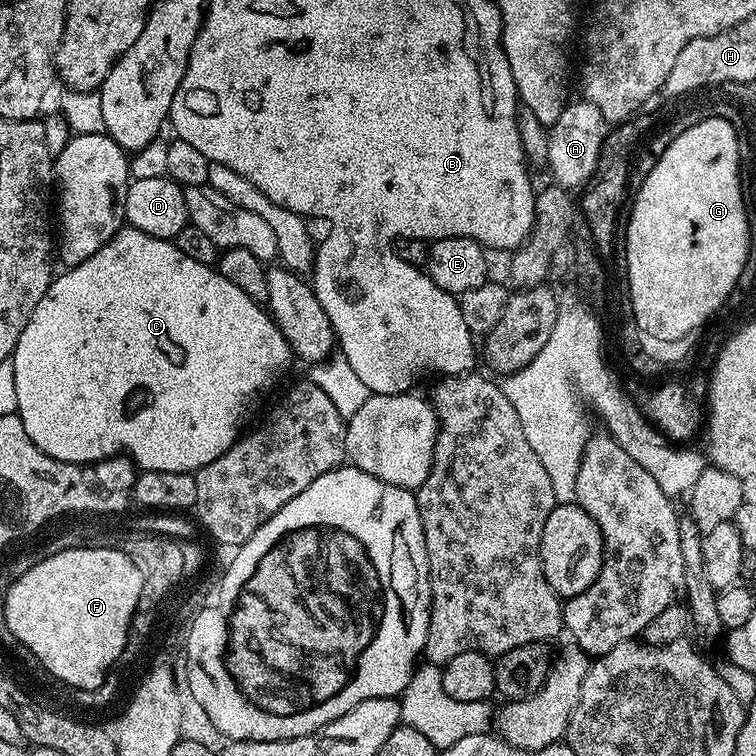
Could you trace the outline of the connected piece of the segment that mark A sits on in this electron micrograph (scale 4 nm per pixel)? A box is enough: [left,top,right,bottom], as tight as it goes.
[547,98,606,190]

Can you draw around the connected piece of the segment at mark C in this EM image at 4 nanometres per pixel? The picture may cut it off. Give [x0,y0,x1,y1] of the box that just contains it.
[10,226,293,474]

